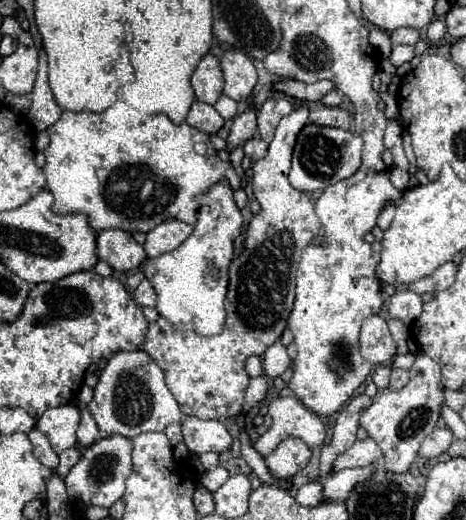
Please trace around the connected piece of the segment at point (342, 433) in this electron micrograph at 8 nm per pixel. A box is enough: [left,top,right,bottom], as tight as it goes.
[321,394,371,478]

